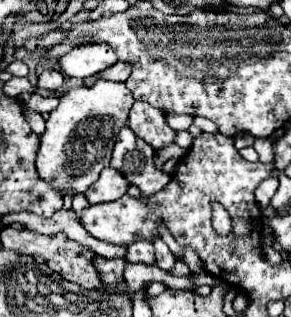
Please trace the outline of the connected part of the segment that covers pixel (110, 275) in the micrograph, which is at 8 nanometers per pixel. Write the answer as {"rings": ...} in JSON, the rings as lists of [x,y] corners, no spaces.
{"rings":[[[97,255],[93,259],[95,269],[99,271],[99,279],[101,279],[101,291],[111,291],[117,293],[117,285],[123,283],[123,269],[127,265],[127,261],[123,257],[115,257],[115,259],[107,259]]]}

